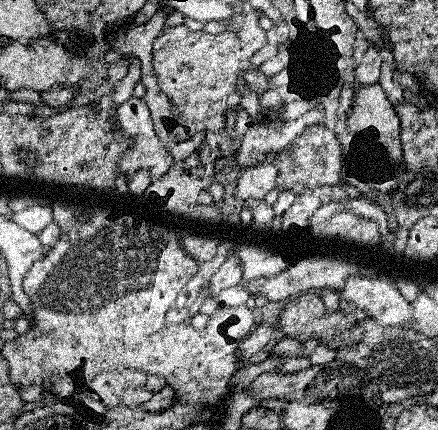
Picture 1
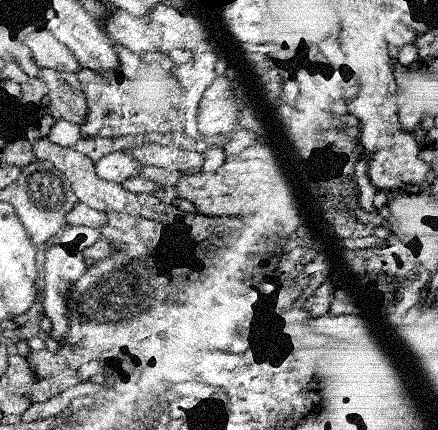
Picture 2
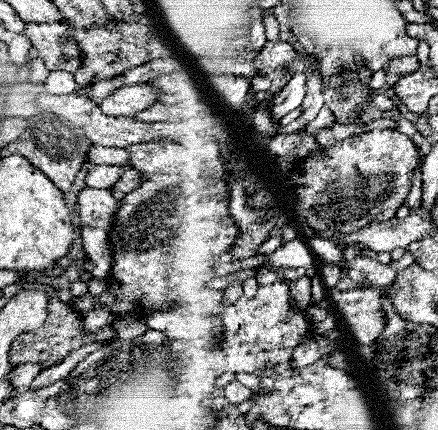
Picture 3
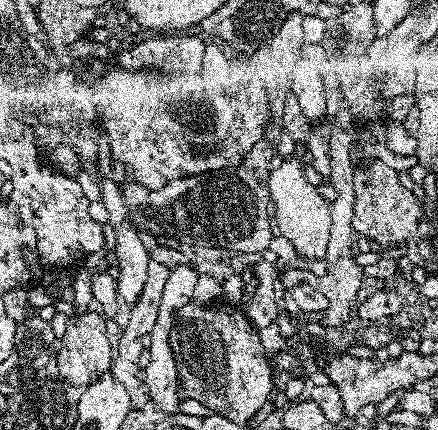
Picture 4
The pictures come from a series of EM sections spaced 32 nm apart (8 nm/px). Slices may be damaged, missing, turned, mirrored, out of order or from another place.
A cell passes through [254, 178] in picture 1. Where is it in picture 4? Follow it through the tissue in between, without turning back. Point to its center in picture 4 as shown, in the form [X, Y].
[310, 302]

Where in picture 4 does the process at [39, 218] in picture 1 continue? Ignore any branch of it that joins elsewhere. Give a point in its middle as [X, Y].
[214, 64]

